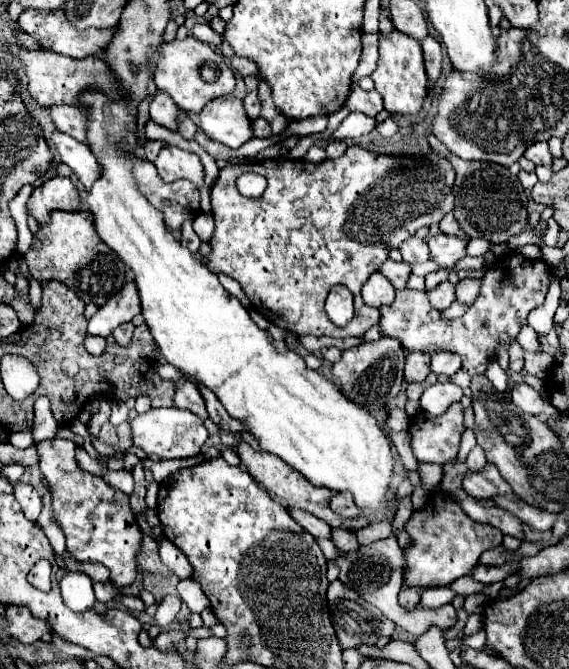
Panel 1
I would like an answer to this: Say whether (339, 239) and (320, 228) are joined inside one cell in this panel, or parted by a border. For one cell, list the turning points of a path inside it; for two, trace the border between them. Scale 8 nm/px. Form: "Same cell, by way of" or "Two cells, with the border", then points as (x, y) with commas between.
Same cell, by way of (330, 231)

